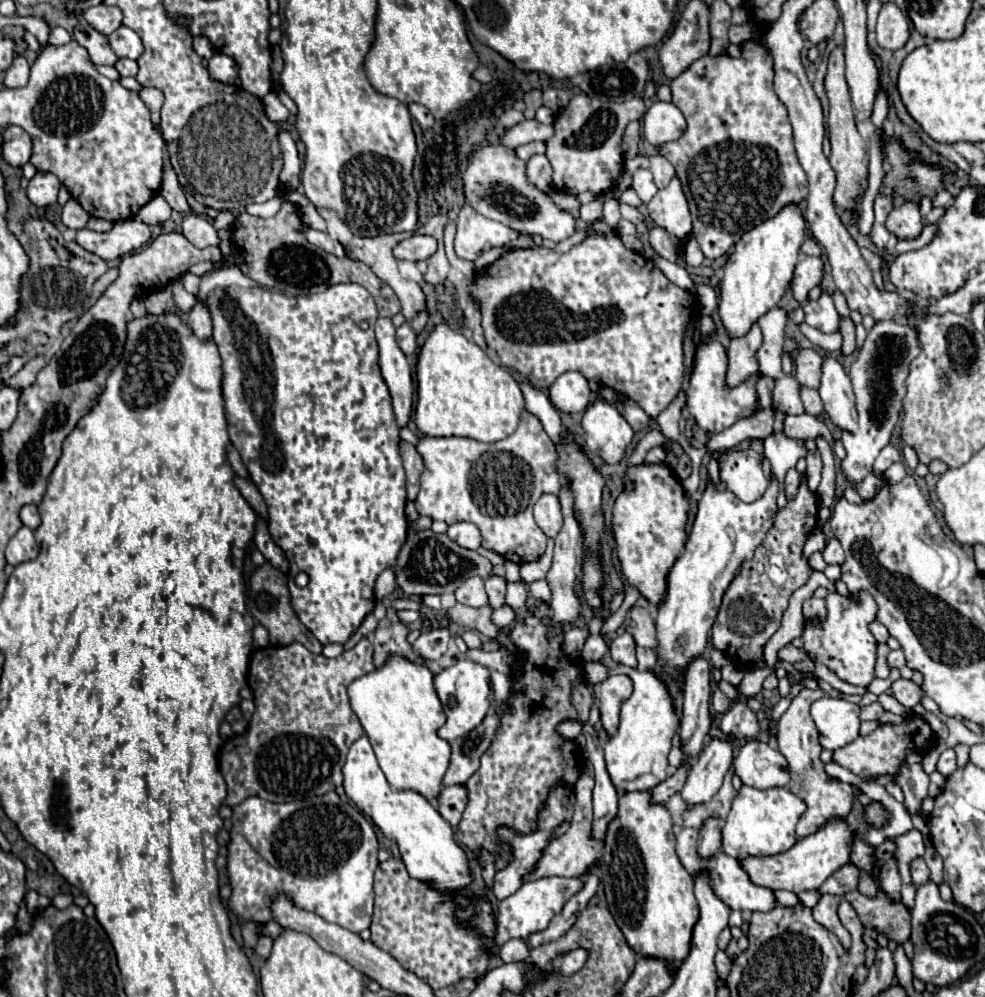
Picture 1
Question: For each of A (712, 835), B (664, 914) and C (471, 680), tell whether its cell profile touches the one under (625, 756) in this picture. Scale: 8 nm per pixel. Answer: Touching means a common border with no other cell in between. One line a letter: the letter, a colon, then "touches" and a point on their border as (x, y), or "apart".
A: apart
B: touches (633, 791)
C: apart

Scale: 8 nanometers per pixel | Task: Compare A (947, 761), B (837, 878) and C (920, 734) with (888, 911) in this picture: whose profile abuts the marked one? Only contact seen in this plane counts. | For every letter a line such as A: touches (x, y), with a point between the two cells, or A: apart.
A: apart
B: touches (849, 891)
C: apart

